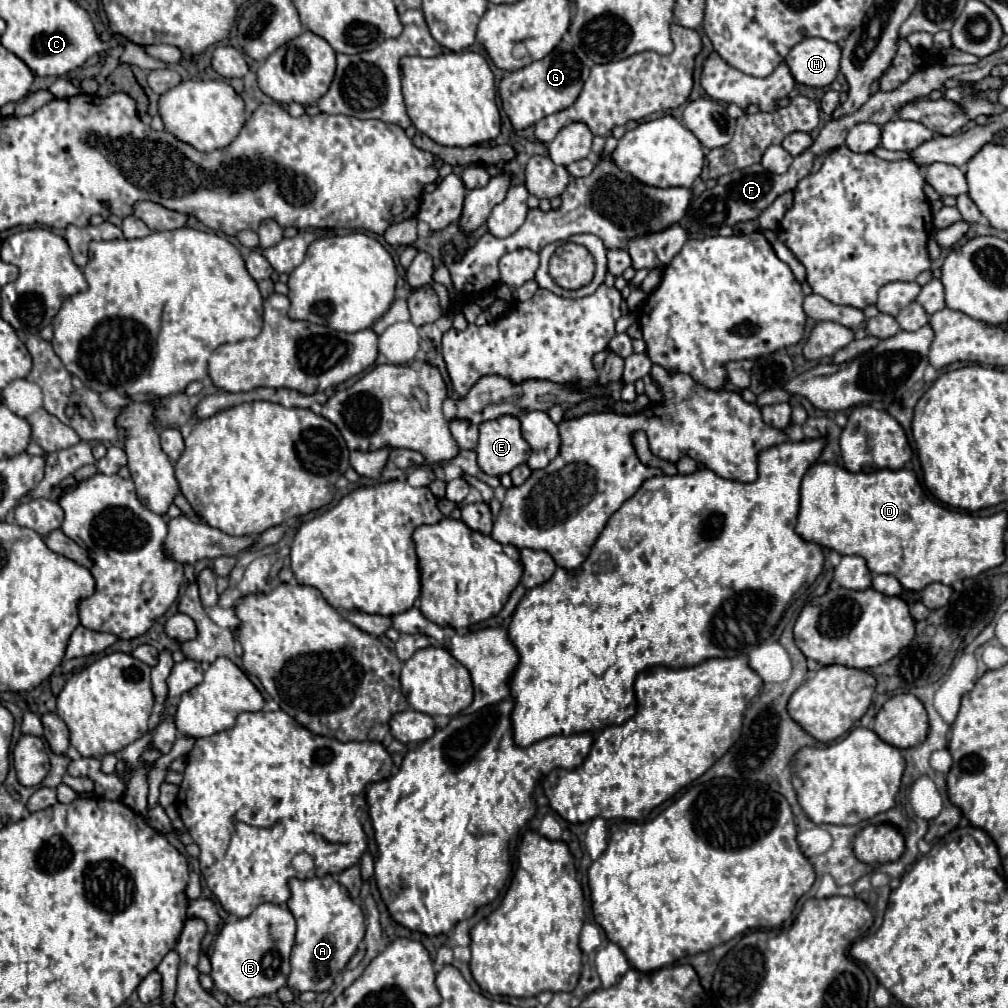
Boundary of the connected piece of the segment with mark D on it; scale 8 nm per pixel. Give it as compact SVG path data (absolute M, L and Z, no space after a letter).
M815 463L807 469L801 483L797 535L803 541L817 543L841 555L863 557L871 573L893 575L909 591L921 591L935 581L951 585L957 579L977 577L979 573L1005 561L1003 533L1007 529L1007 513L995 513L991 517L979 517L965 511L959 513L957 509L943 507L934 502L923 489L924 486L917 481L915 473L907 469L851 473L835 463Z

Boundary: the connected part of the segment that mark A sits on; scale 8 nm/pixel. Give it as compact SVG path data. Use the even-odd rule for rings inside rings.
M311 877L311 879L291 879L291 899L287 901L289 911L297 921L295 947L291 953L291 973L287 985L293 991L327 991L335 975L339 975L351 955L357 951L363 935L363 911L351 901L347 891L337 883L335 877Z

